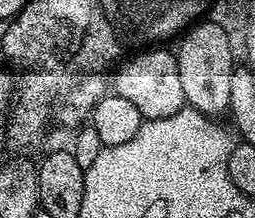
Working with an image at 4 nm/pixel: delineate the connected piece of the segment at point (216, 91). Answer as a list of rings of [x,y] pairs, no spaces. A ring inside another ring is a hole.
[[[200,22],[190,25],[180,39],[182,42],[175,46],[183,96],[186,103],[201,114],[224,115],[231,104],[231,72],[235,65],[233,46],[229,43],[228,32],[219,23]]]

